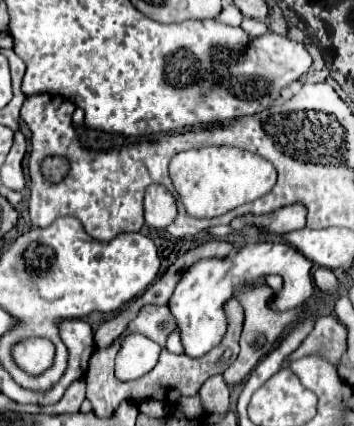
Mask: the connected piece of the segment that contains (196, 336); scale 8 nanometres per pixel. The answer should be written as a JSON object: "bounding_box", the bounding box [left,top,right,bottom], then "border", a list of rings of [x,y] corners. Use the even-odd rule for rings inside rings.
{"bounding_box":[169,241,315,357],"border":[[[261,241],[245,245],[239,253],[229,255],[227,259],[203,259],[193,265],[189,271],[183,273],[173,297],[169,299],[169,309],[179,325],[185,353],[189,357],[201,357],[211,351],[225,335],[223,303],[231,299],[241,285],[257,283],[269,273],[277,273],[283,277],[283,287],[279,289],[275,299],[269,301],[269,309],[289,311],[297,305],[303,305],[315,291],[311,267],[313,263],[305,259],[303,253],[283,241]]]}

